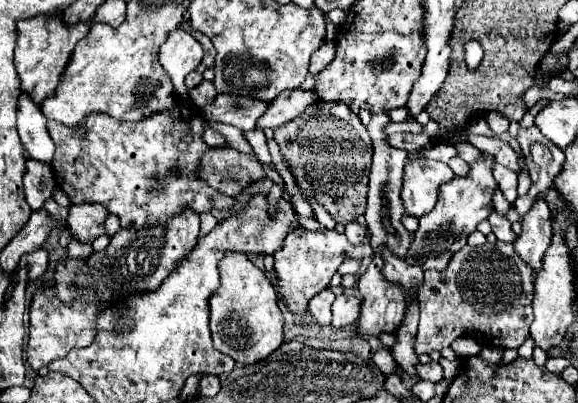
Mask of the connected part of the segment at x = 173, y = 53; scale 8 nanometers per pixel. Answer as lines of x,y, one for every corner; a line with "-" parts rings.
180,27
168,33
168,39
160,47
160,63
170,75
174,83
176,95
184,95
188,99
188,87
184,85
184,77
198,67
202,61
202,47
200,43

